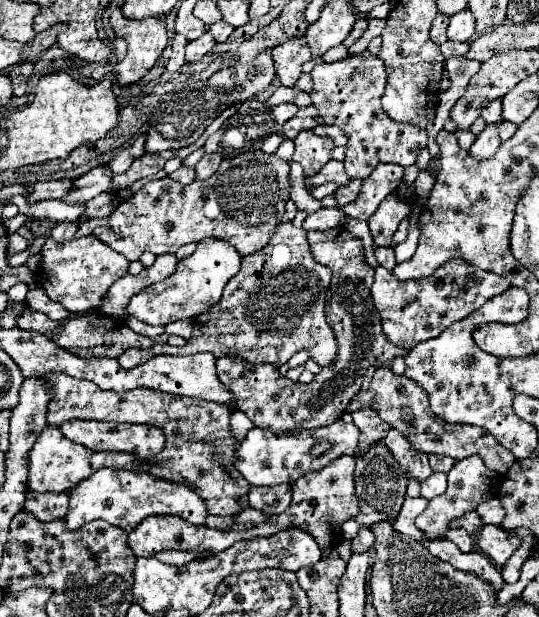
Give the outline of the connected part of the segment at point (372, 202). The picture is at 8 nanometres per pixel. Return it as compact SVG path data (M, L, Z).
M379 163L379 167L375 167L367 179L363 179L359 197L351 205L345 205L343 213L355 219L369 219L377 211L379 203L399 187L401 179L403 167L395 163Z

